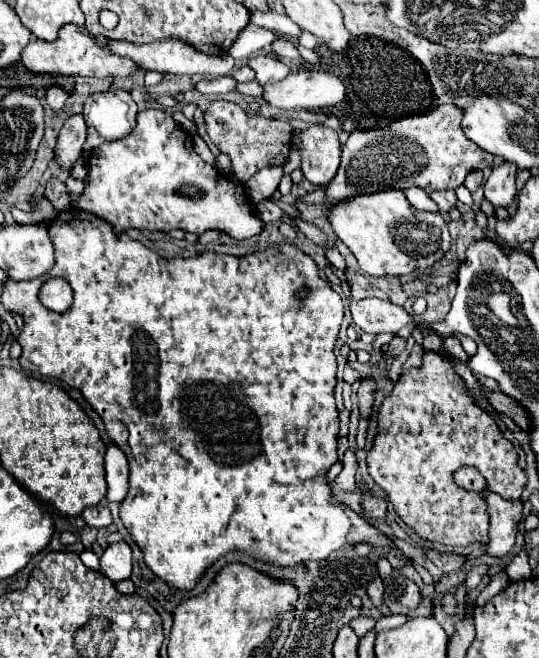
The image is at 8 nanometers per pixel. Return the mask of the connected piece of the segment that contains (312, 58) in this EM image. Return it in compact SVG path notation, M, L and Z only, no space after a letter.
M273 31L275 35L278 35L279 37L284 37L291 42L294 43L295 47L297 47L300 55L303 57L304 60L306 60L309 63L315 64L320 61L318 55L313 51L309 50L307 48L304 48L302 45L299 44L299 39L296 37L291 37L290 35L285 35L283 33L279 33L277 31Z

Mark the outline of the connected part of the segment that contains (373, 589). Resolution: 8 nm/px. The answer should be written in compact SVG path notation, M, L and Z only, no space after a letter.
M375 575L373 577L373 581L369 583L369 589L367 589L367 594L372 601L372 603L380 610L382 611L384 616L390 615L391 612L387 607L385 607L384 602L384 584L381 579L379 579L379 575Z

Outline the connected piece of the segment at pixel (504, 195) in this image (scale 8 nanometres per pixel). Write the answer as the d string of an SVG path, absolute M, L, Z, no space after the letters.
M503 163L499 167L493 167L493 173L485 183L485 199L493 207L509 209L513 205L515 193L517 193L515 171L517 171L517 167L513 167L511 163Z

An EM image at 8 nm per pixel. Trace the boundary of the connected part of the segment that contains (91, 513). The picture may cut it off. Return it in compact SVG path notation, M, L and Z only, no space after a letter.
M105 504L87 507L81 516L87 525L95 528L98 528L98 525L102 525L102 522L112 522L111 512Z

